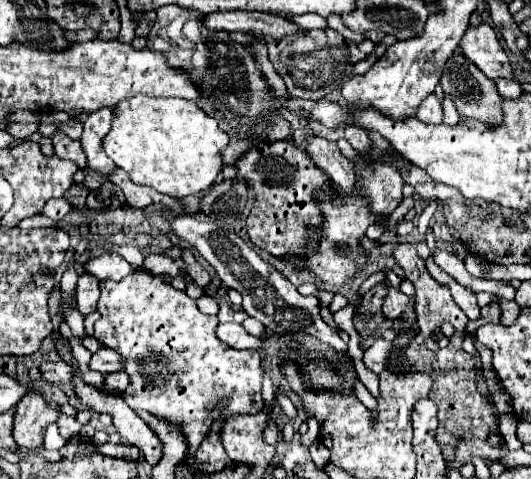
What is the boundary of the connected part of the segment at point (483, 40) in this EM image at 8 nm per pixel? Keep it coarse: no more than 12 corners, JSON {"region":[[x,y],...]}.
{"region":[[469,27],[461,51],[491,81],[515,79],[495,31]]}

